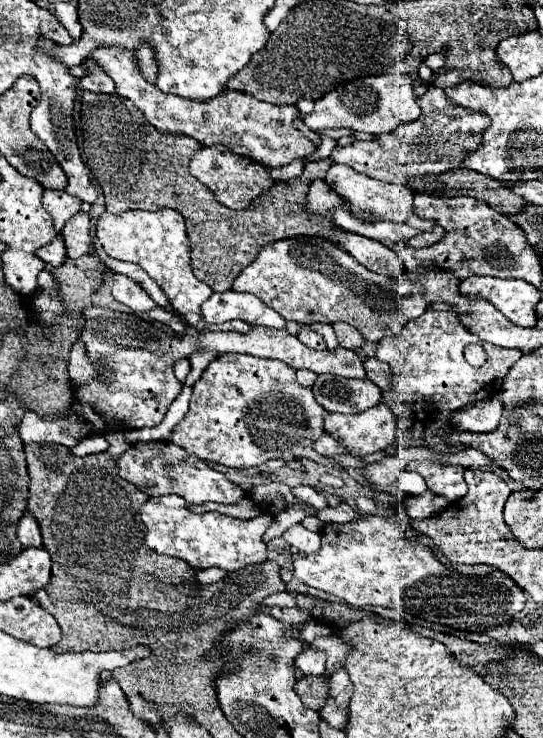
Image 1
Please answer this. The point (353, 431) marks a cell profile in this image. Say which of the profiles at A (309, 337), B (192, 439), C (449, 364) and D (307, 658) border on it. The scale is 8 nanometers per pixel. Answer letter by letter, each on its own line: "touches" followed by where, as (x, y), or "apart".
A: apart
B: touches (323, 423)
C: touches (389, 409)
D: apart

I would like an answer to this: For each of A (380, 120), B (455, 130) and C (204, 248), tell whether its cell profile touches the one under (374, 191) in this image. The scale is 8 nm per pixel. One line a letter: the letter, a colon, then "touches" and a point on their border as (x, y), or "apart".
A: apart
B: touches (369, 176)
C: touches (328, 170)

